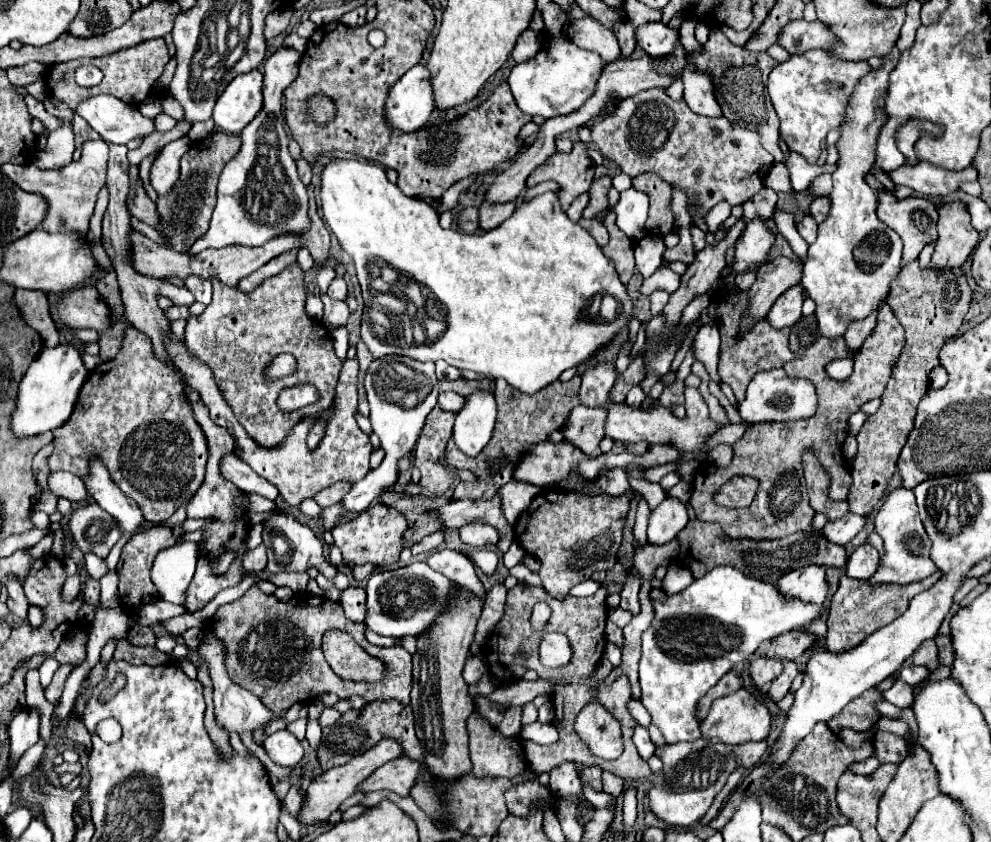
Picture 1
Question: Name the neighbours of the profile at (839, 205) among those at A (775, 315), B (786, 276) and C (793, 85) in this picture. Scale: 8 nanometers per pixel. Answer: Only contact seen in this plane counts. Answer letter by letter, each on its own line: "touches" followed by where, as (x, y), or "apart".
A: touches (804, 288)
B: touches (802, 271)
C: touches (852, 94)

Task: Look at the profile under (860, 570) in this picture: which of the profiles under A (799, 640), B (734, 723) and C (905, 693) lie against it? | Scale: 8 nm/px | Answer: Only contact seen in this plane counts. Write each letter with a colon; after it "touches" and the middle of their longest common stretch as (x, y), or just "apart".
A: apart
B: apart
C: apart

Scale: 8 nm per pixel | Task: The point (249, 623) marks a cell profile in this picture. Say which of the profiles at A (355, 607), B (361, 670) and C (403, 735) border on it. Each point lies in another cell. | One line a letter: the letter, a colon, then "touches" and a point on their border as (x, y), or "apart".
A: touches (346, 615)
B: touches (366, 652)
C: touches (389, 699)

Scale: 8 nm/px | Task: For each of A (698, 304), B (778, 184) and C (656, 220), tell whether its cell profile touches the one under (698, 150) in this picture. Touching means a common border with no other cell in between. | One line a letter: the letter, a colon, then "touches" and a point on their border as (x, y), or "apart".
A: apart
B: touches (767, 173)
C: touches (656, 174)

